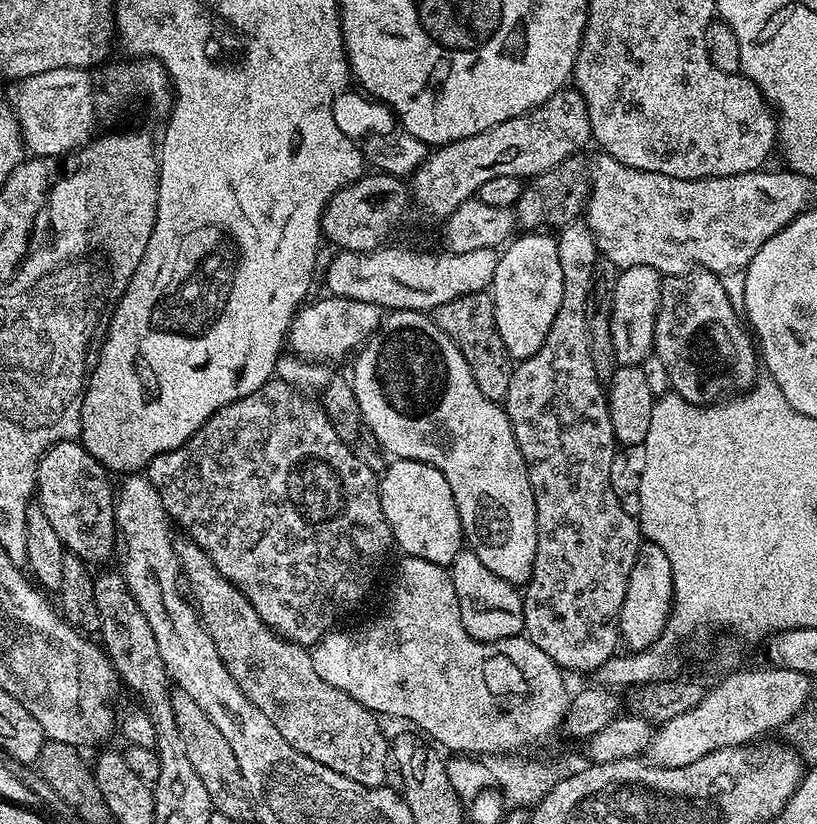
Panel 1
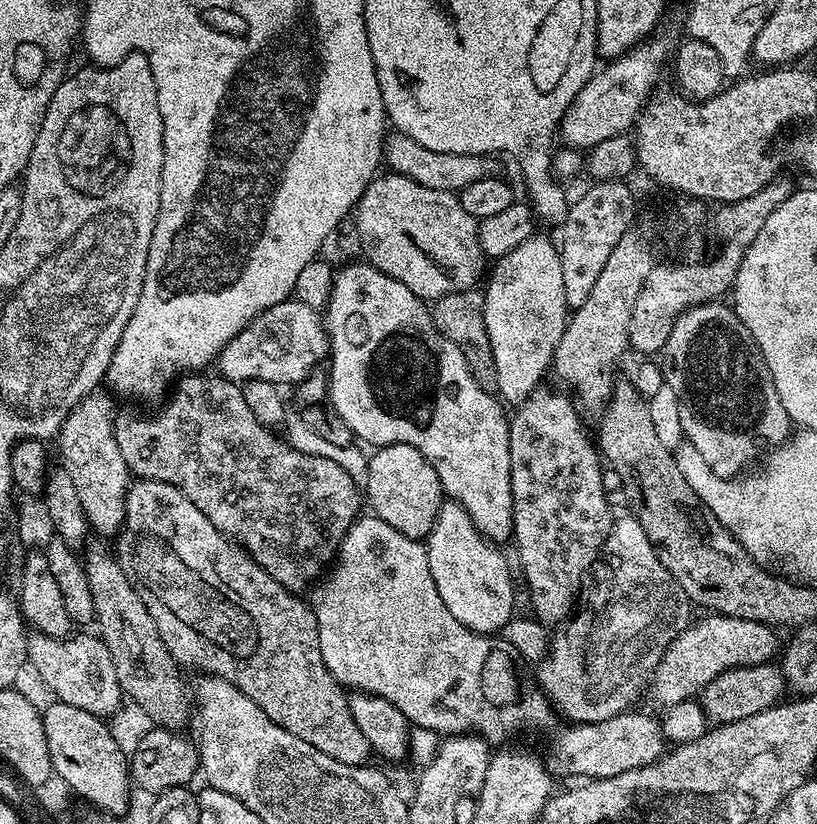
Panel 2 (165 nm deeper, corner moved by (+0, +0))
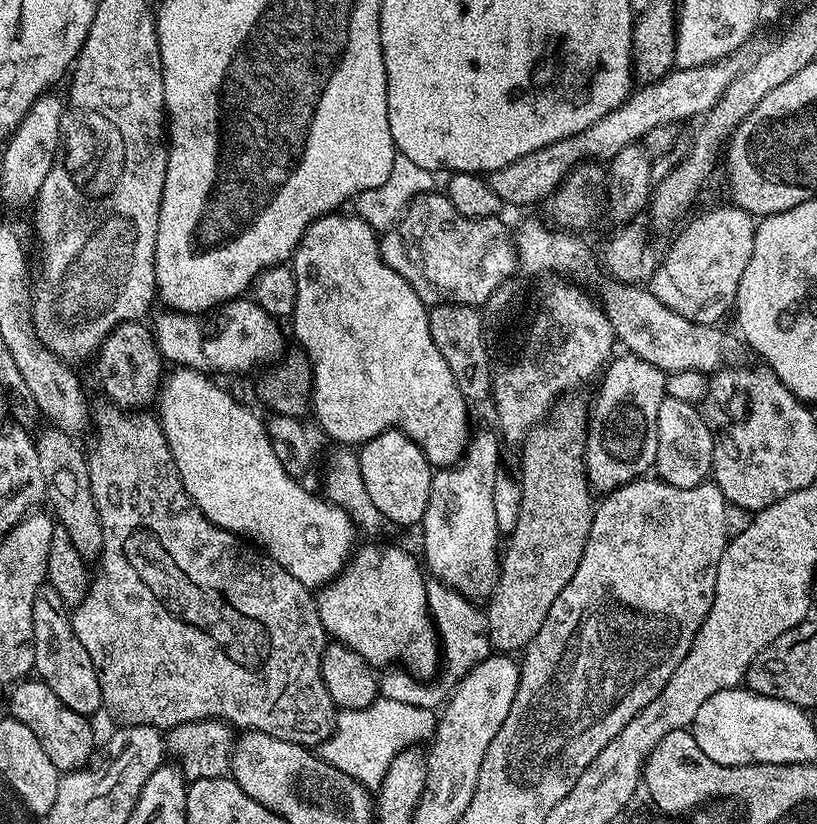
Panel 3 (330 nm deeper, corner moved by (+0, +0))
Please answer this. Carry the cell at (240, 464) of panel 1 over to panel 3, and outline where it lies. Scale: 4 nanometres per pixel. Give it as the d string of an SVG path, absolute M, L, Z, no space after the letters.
M127 320L114 330L100 343L99 352L95 353L96 376L100 379L100 388L105 392L107 399L119 408L125 410L144 410L149 407L148 403L157 399L160 385L166 375L166 364L160 352L156 349L156 338L151 327L148 328L140 320Z

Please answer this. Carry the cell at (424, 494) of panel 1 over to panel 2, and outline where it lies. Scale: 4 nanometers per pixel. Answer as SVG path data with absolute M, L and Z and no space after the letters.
M385 444L377 447L368 459L368 483L366 500L372 503L371 511L382 522L390 522L394 530L406 534L406 538L423 541L430 534L440 513L440 505L446 497L438 482L434 466L414 446Z

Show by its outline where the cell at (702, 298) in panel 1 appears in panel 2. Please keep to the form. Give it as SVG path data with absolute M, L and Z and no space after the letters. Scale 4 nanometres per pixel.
M712 300L709 304L687 308L674 322L670 338L666 338L666 346L662 349L663 356L664 382L672 387L674 394L678 394L678 414L682 417L684 440L702 454L706 466L710 466L714 474L727 480L739 477L765 453L784 443L793 431L793 422L786 414L786 406L782 406L782 398L778 398L774 378L750 330L746 330L731 303Z

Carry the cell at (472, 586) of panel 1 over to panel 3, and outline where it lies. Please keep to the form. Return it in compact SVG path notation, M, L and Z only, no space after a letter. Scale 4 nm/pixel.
M484 431L488 432L480 432L477 436L475 433L469 439L464 455L451 468L433 471L430 502L426 502L422 521L422 560L427 571L432 571L435 579L467 598L491 596L500 573L498 549L502 544L502 532L500 536L500 520L496 517L496 467L500 464L502 444L495 431Z

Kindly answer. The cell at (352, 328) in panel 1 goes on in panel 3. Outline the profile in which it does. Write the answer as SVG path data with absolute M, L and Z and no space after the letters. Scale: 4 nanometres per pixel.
M237 298L228 300L218 308L213 308L203 314L194 312L173 312L164 310L164 313L154 323L156 349L169 365L181 368L193 368L199 372L217 374L216 372L248 372L251 368L263 369L271 362L275 362L284 355L284 332L280 329L281 321L271 316L262 306L258 306L251 298Z

